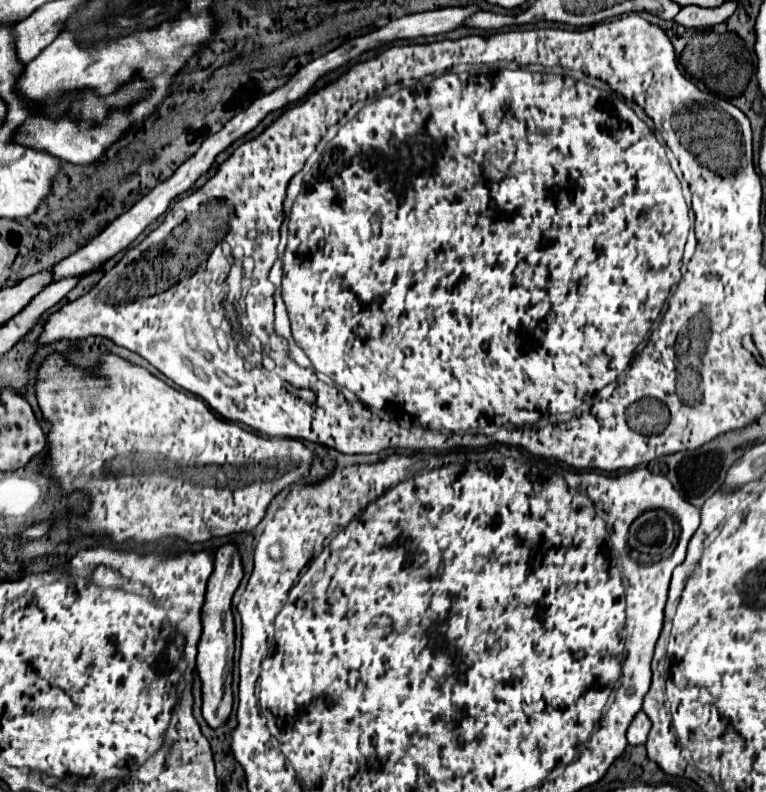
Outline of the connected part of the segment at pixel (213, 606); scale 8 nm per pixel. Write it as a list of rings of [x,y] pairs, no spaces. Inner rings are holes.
[[[232,544],[222,546],[216,552],[214,560],[214,572],[208,580],[206,590],[206,602],[202,606],[202,636],[198,642],[198,660],[196,670],[202,680],[202,714],[208,722],[208,726],[218,728],[226,722],[232,710],[232,656],[234,656],[234,622],[232,622],[232,610],[230,600],[242,580],[242,564],[236,548]]]

